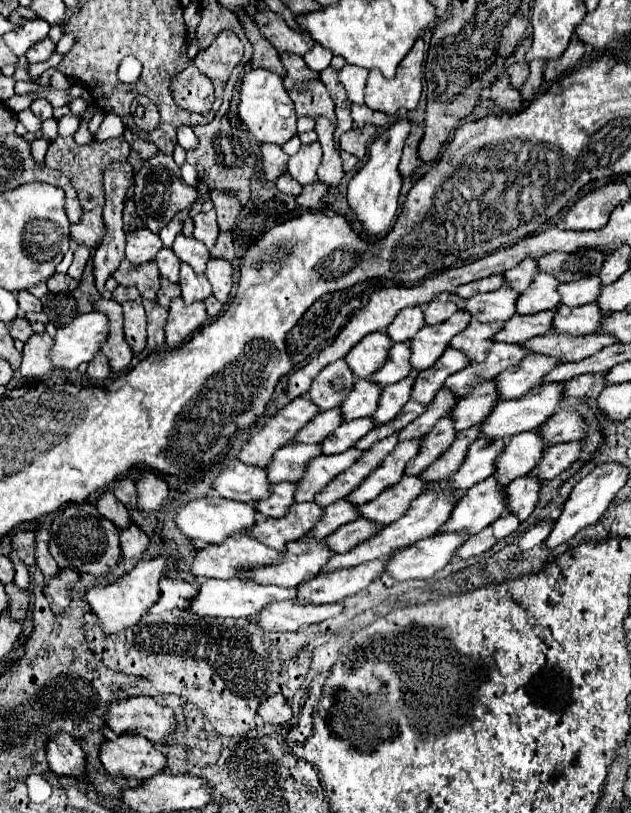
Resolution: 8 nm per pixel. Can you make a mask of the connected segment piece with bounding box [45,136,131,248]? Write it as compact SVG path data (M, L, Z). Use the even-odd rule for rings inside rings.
M57 136L57 140L49 142L47 148L47 156L45 156L45 164L49 168L57 168L61 170L73 184L73 188L77 190L81 208L83 208L83 216L79 220L79 224L71 224L71 238L77 240L79 244L85 244L87 248L97 248L99 242L103 240L103 166L107 166L107 162L113 160L127 160L131 146L127 144L127 140L123 136L119 138L109 138L105 142L91 142L87 146L79 146L71 136L63 138Z

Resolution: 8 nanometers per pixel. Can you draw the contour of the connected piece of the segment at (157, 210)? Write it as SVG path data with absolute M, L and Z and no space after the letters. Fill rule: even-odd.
M157 152L153 158L145 160L141 170L135 174L135 190L133 190L133 202L137 208L139 218L143 220L145 228L151 232L159 232L171 218L175 218L177 212L185 210L197 200L197 190L185 184L181 178L181 170L175 164L171 154Z

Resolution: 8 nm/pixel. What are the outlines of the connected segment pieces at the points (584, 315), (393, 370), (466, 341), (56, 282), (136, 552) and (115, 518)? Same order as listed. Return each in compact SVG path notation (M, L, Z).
M587 304L587 306L559 306L555 312L555 318L551 320L551 332L555 334L567 334L567 336L583 336L593 334L601 320L605 316L599 316L599 306Z
M407 342L405 344L393 344L387 356L387 362L371 374L371 382L379 384L379 386L389 386L395 384L399 380L403 380L409 372L411 372L411 364L407 362Z
M471 320L465 330L461 330L455 338L451 338L449 346L457 348L467 356L469 362L483 362L489 346L493 344L493 334L503 328L503 322L477 322Z
M53 274L49 280L47 280L47 286L49 286L49 292L69 292L69 290L75 290L79 286L77 280L73 280L69 274Z
M131 520L127 528L121 530L119 534L119 542L121 542L121 552L123 552L123 558L133 558L133 556L141 556L149 544L149 538L147 534Z
M111 490L103 492L103 494L97 498L95 506L97 506L97 510L99 510L105 518L109 518L117 528L127 526L127 522L131 520L127 508L125 508L117 498L115 498L115 494L113 494Z

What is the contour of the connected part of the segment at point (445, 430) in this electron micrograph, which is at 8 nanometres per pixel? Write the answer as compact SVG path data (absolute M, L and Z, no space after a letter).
M445 416L431 428L431 432L427 432L421 438L419 452L413 460L407 462L405 474L417 476L419 472L423 472L435 458L439 458L439 454L443 454L443 450L447 450L447 446L453 442L453 438L455 438L453 422L449 420L449 416Z

